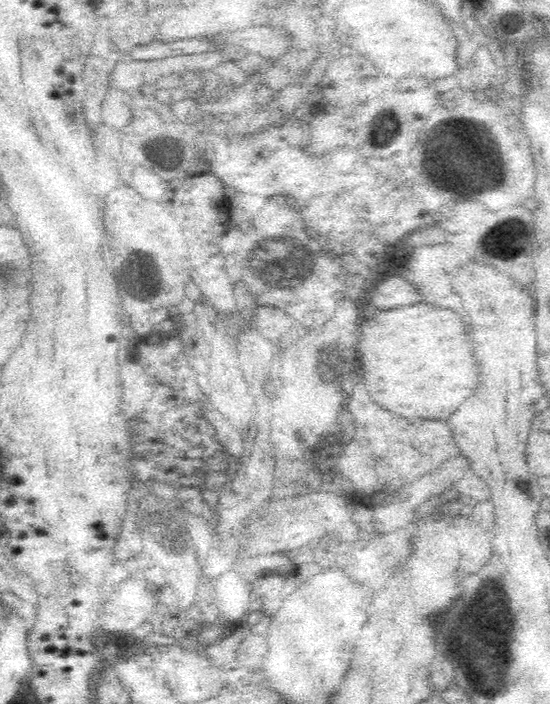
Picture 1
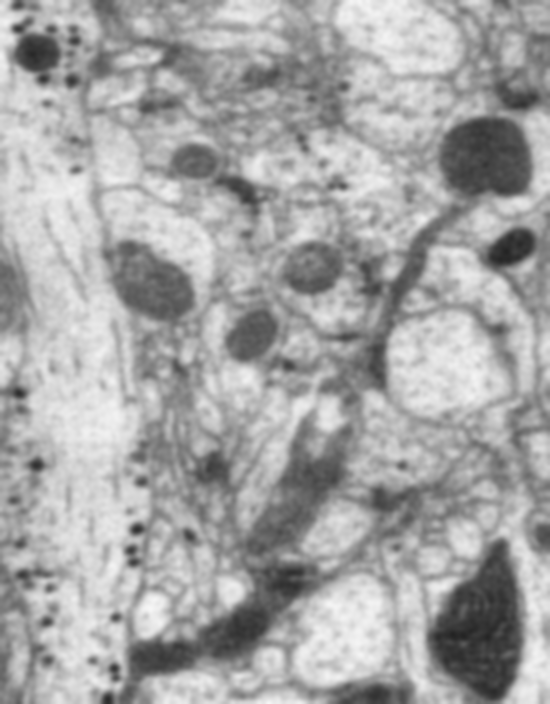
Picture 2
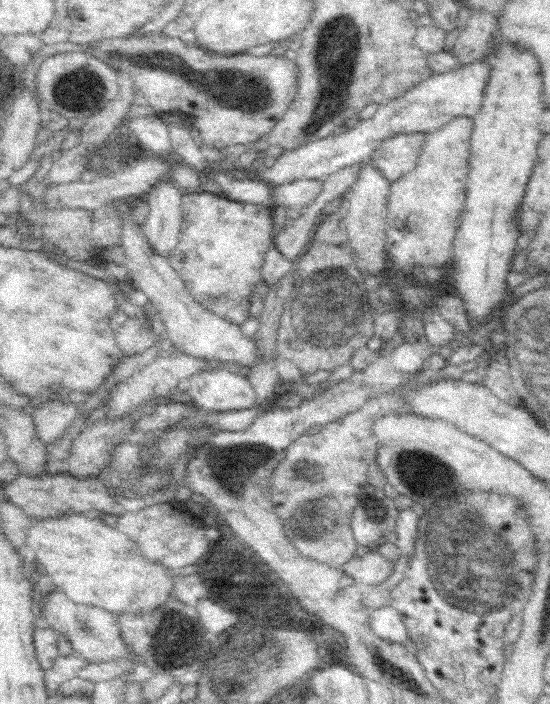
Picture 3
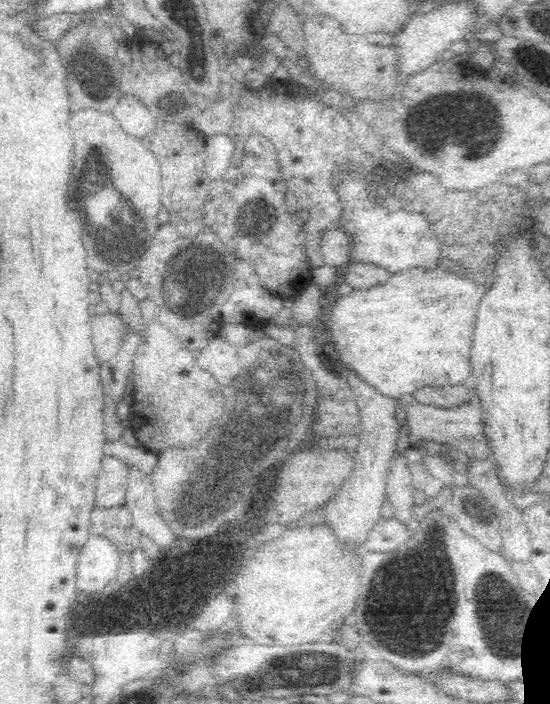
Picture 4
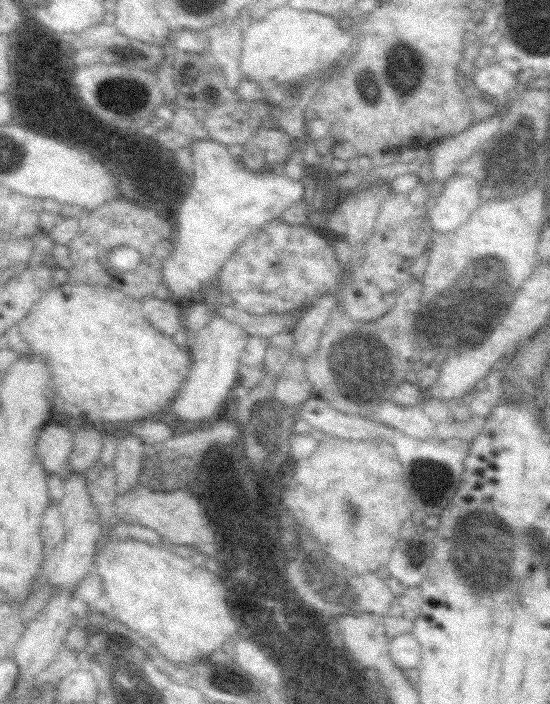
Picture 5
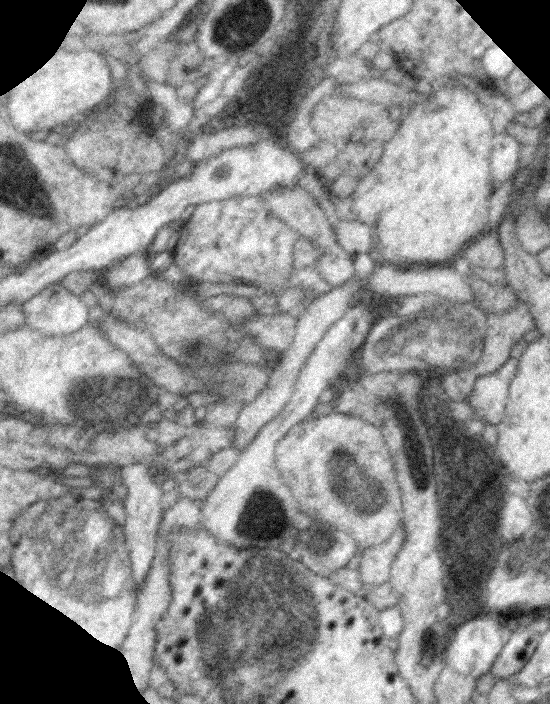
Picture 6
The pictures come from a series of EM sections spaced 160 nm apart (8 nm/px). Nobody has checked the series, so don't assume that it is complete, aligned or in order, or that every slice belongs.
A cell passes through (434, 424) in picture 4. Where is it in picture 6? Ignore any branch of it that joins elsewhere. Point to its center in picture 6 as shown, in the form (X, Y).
(535, 236)

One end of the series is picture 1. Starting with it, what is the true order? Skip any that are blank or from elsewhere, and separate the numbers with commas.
1, 2, 4, 5, 6, 3

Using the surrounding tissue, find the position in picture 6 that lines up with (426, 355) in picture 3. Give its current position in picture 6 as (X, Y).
(166, 467)

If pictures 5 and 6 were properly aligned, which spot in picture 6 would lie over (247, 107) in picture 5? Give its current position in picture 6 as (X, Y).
(152, 103)

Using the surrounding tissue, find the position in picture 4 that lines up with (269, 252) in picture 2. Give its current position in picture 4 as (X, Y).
(216, 196)

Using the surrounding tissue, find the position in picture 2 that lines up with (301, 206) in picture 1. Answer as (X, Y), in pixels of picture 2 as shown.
(330, 211)

